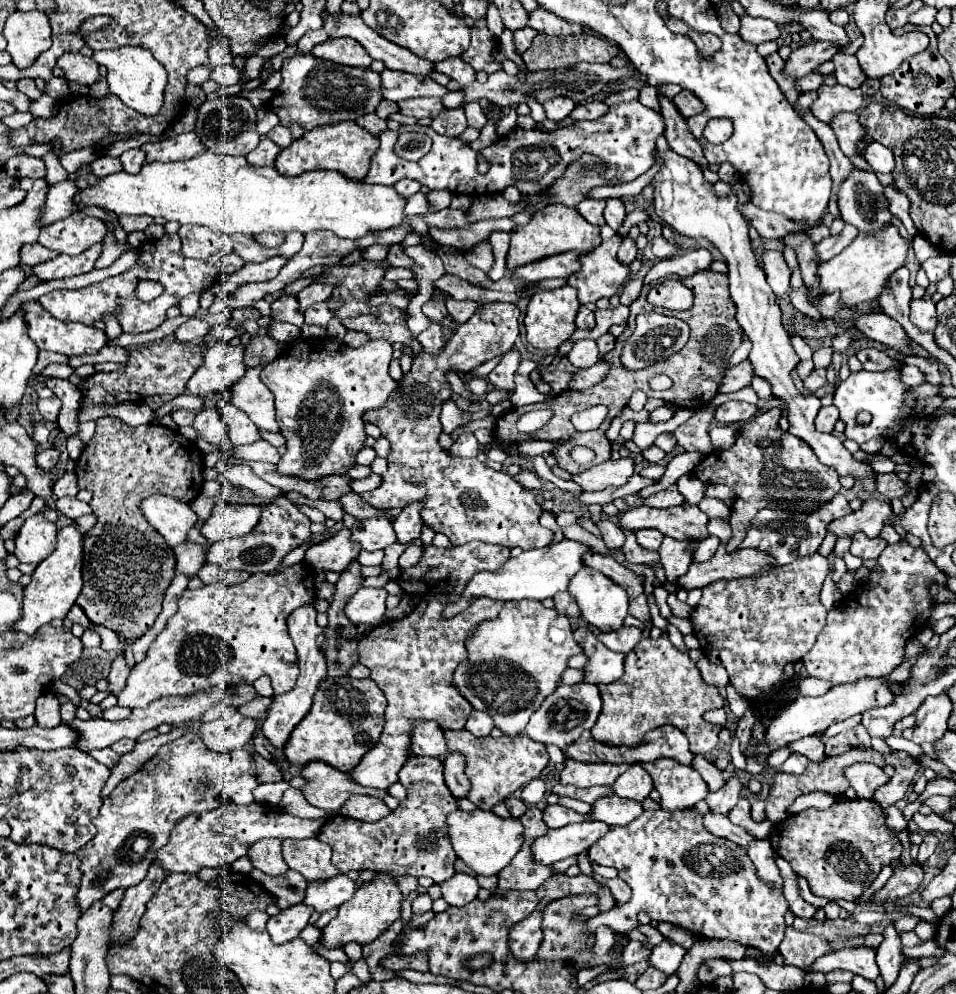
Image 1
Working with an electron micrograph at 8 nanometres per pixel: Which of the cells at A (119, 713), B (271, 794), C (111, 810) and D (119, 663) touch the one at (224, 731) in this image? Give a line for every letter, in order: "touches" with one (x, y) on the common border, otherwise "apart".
A: apart
B: apart
C: touches (215, 750)
D: apart

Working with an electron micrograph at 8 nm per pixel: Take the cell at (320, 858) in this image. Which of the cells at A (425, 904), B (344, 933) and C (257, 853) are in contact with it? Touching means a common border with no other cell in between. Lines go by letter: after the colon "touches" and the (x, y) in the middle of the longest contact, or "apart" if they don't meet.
A: apart
B: apart
C: touches (283, 856)

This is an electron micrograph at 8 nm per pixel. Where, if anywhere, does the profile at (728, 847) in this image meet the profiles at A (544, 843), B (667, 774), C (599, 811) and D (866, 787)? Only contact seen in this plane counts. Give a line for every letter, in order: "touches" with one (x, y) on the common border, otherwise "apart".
A: touches (598, 839)
B: touches (675, 810)
C: touches (629, 822)
D: apart

